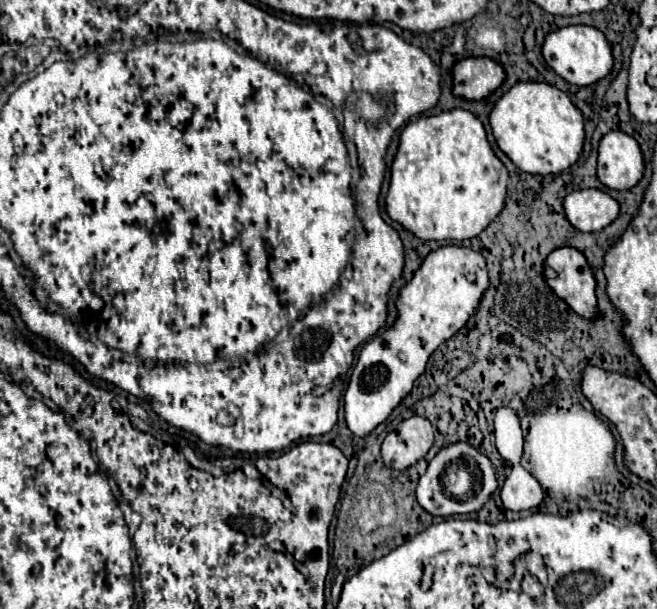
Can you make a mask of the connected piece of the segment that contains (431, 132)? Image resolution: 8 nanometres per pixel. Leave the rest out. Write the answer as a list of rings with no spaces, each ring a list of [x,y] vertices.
[[[450,109],[438,115],[410,121],[398,141],[398,151],[390,169],[390,187],[386,193],[386,213],[392,221],[412,231],[424,241],[464,241],[480,235],[500,213],[506,197],[508,169],[494,155],[484,125],[464,109]]]

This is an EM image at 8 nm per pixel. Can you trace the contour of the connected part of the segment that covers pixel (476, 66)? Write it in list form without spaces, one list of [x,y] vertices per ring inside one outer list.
[[[468,57],[452,67],[452,93],[464,99],[484,99],[504,81],[500,63],[488,57]]]

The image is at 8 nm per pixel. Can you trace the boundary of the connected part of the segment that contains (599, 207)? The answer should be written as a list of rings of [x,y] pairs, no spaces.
[[[600,189],[572,191],[562,201],[566,219],[578,231],[600,231],[618,217],[620,207],[616,201]]]

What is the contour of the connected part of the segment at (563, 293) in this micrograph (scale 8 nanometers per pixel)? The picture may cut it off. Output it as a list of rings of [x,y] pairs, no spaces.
[[[558,247],[546,257],[544,267],[556,273],[554,277],[544,277],[544,281],[560,299],[564,299],[582,317],[596,315],[596,281],[580,251]]]

